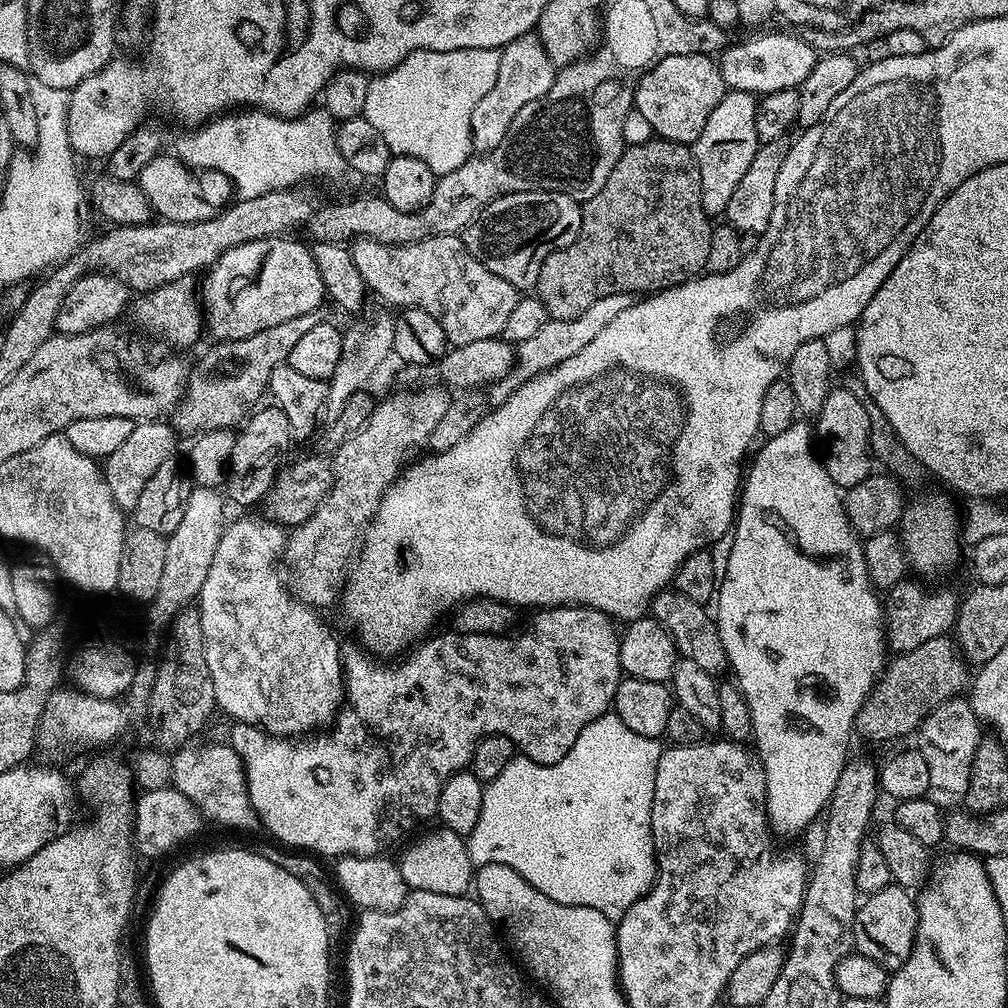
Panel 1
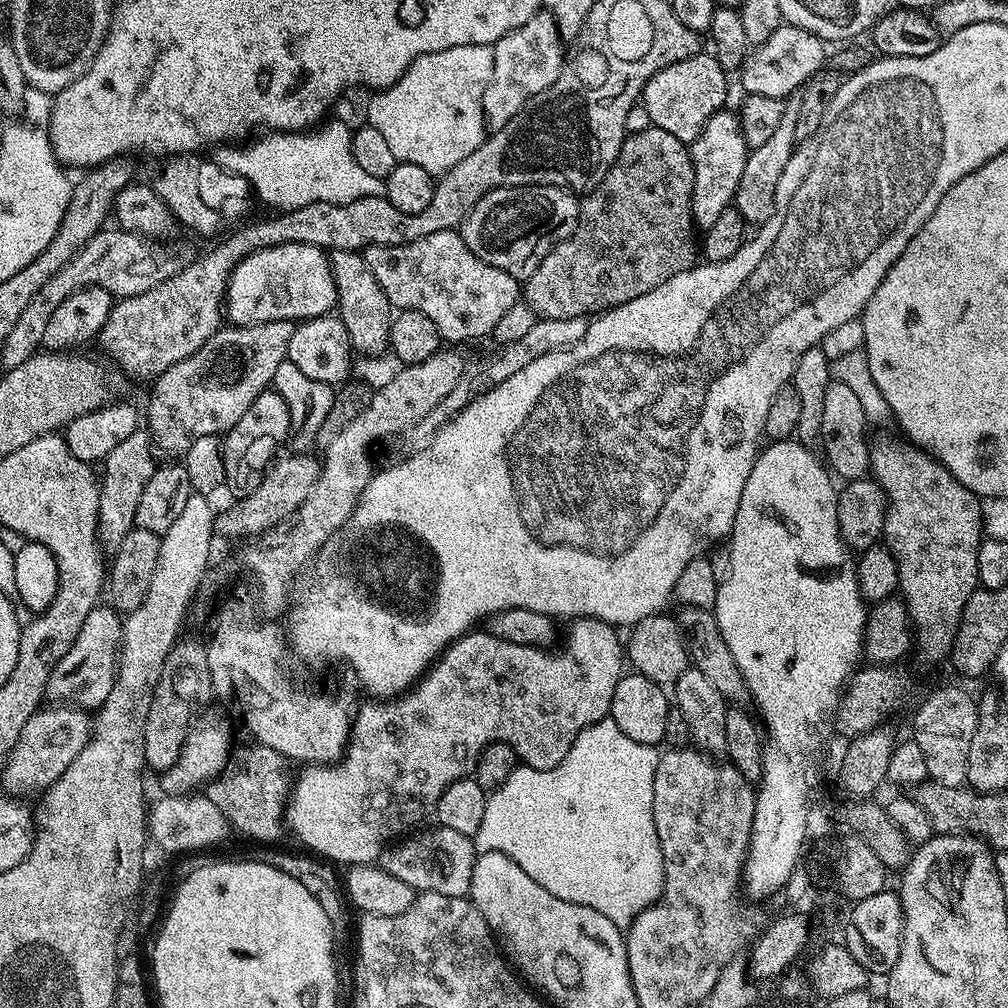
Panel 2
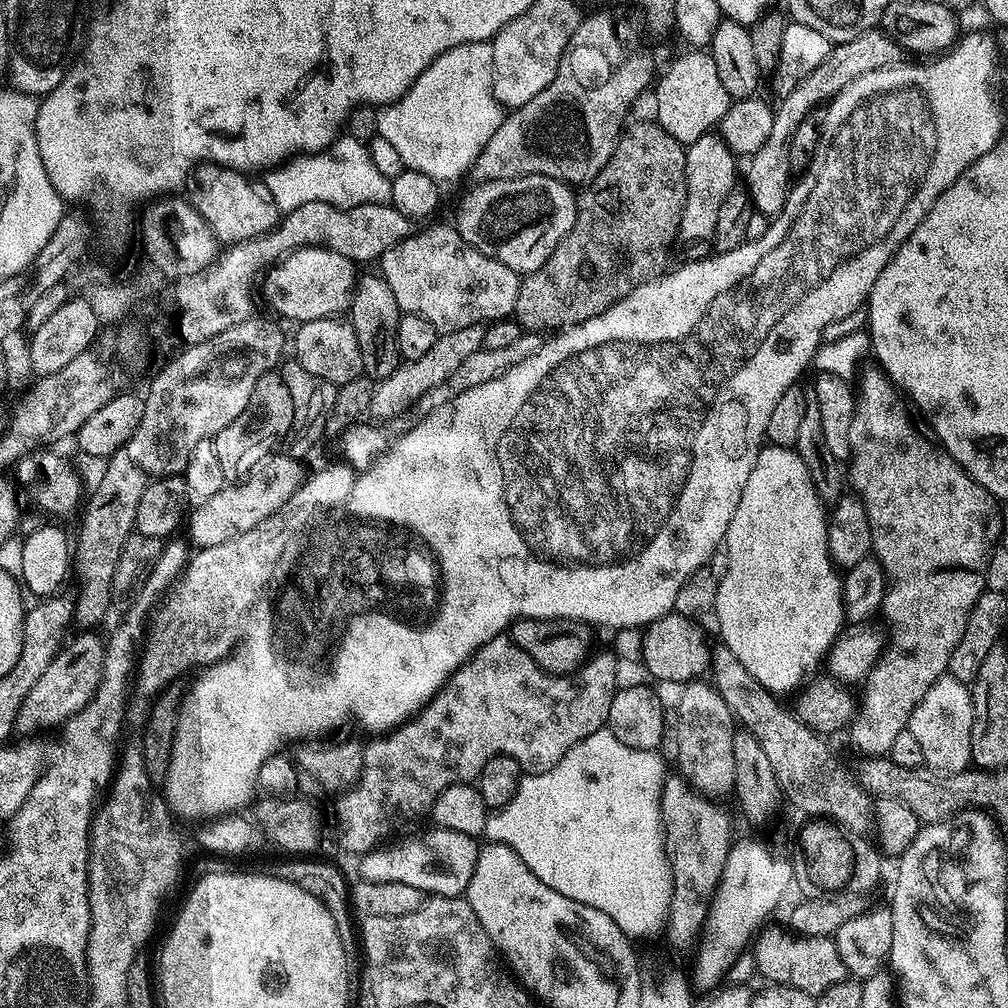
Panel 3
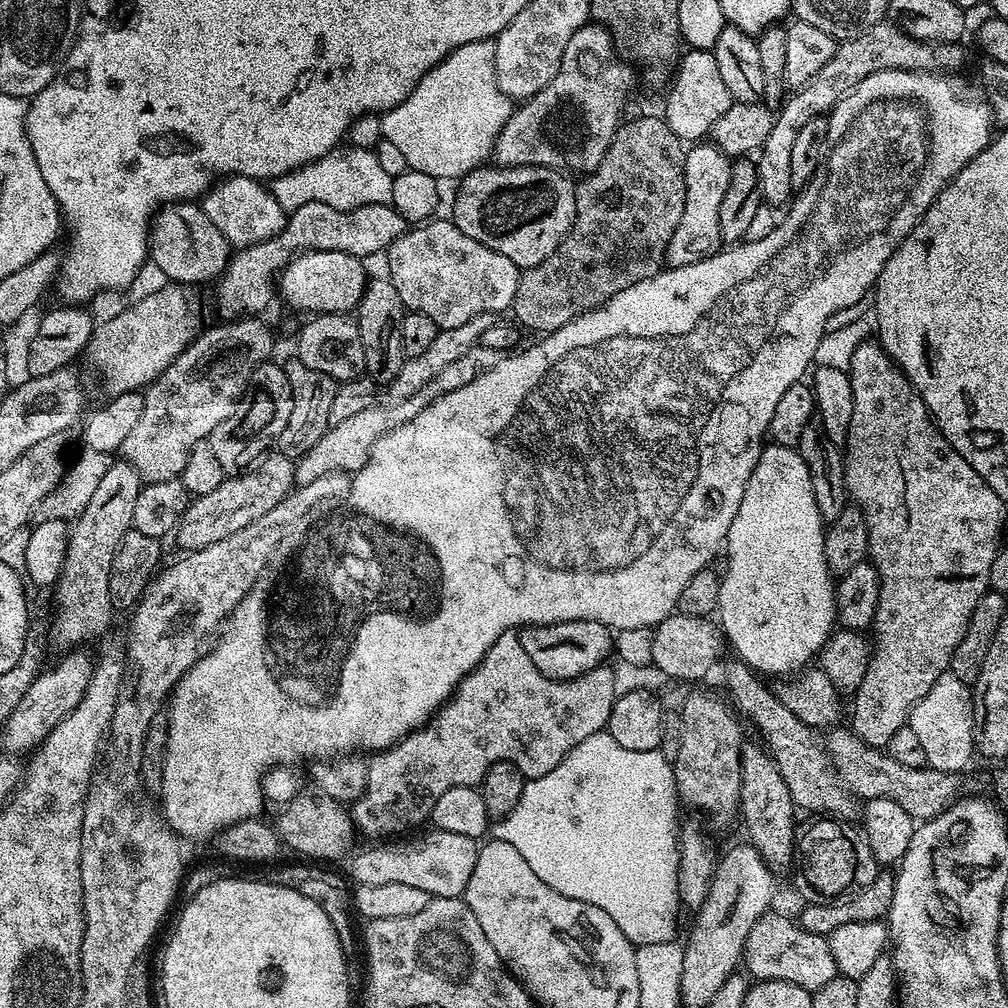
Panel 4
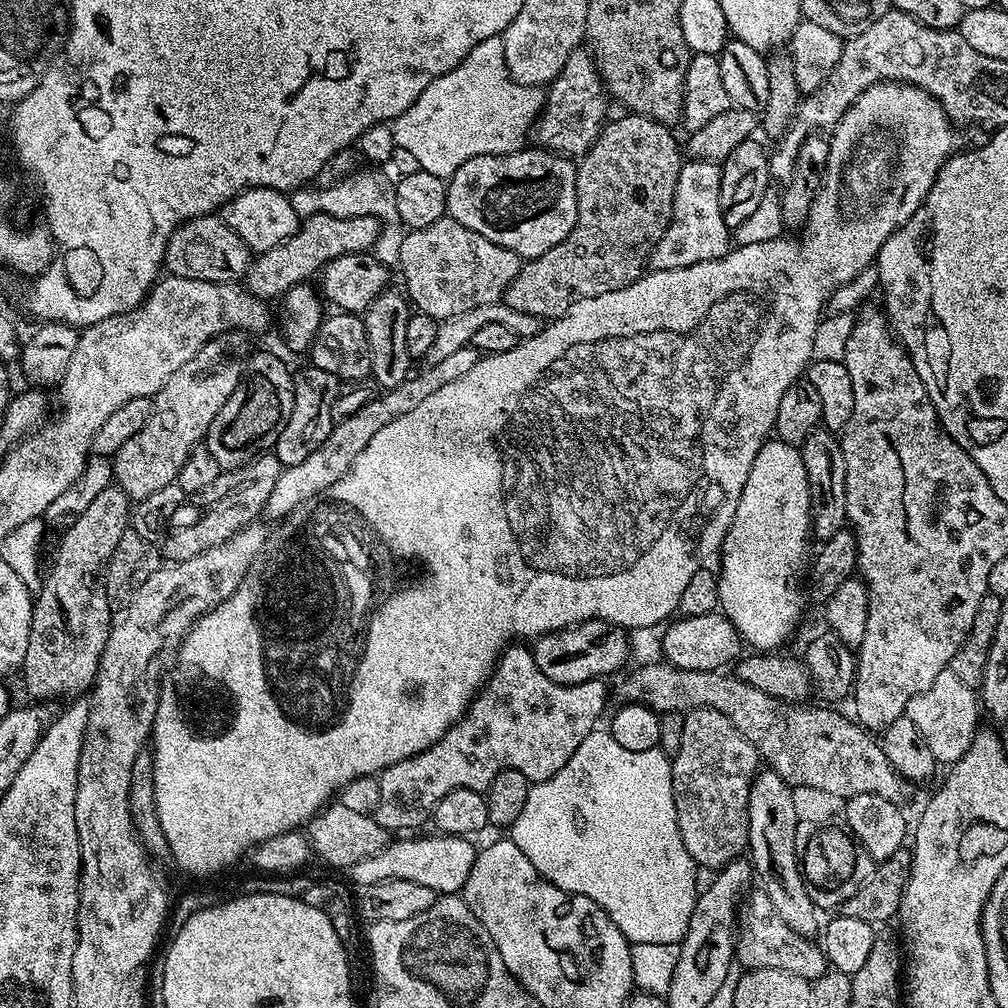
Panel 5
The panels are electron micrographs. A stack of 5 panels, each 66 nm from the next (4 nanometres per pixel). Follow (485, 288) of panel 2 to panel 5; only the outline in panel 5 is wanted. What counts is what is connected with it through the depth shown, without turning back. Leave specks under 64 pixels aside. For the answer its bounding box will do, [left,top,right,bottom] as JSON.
[398,214,521,322]

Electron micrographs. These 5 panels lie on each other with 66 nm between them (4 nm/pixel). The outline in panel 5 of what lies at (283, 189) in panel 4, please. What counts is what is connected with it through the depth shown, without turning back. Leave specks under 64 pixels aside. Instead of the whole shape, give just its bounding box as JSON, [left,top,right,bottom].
[291,166,406,266]

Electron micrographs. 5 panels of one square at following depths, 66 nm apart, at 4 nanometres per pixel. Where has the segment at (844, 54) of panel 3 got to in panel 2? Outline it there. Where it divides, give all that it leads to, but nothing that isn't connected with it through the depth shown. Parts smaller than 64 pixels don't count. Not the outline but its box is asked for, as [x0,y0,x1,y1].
[734,98,799,226]

